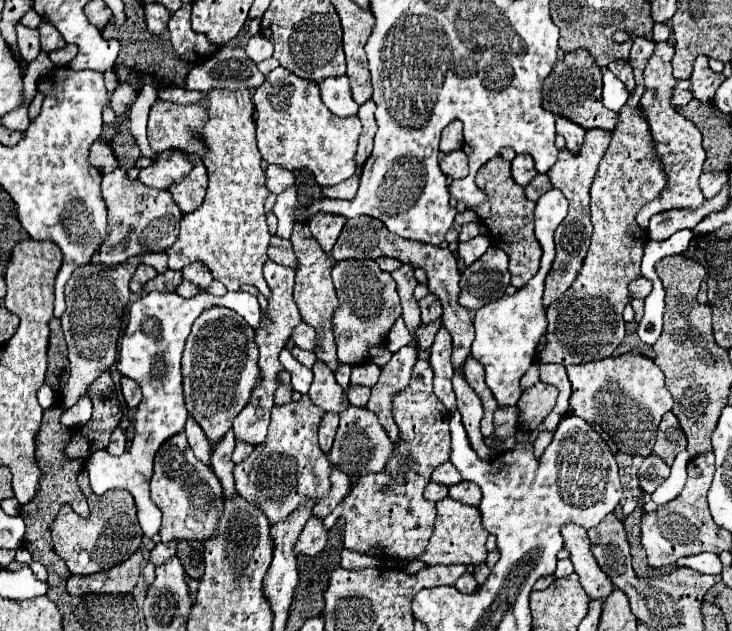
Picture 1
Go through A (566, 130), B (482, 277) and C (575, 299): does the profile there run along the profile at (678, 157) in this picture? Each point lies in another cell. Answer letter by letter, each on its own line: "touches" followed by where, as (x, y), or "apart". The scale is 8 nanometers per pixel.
A: apart
B: apart
C: touches (652, 139)

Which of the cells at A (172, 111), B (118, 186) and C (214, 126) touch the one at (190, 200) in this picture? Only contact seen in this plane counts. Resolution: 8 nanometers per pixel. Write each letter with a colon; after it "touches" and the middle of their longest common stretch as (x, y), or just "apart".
A: touches (194, 153)
B: touches (174, 202)
C: touches (205, 189)

